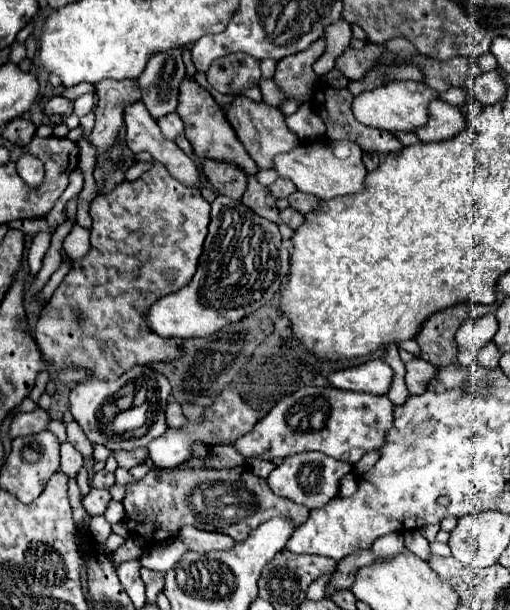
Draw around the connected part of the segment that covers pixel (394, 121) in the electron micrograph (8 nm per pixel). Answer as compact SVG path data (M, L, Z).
M413 80L389 82L385 86L359 94L353 100L353 114L365 126L373 126L389 132L413 132L415 128L427 122L427 104L433 98L437 98L437 92L429 90L423 82L413 82Z

